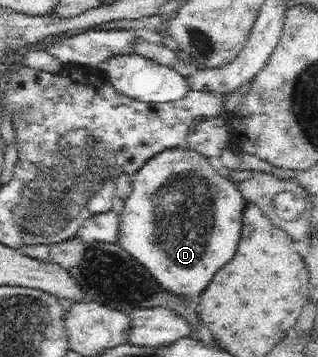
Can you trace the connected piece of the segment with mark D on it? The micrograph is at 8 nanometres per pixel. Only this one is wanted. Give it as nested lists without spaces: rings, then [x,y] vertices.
[[[171,146],[147,158],[134,174],[131,194],[120,214],[118,243],[143,262],[165,288],[181,295],[199,294],[237,250],[245,202],[237,187],[219,175],[207,156],[191,146]]]

